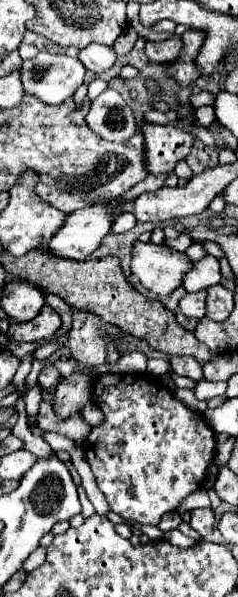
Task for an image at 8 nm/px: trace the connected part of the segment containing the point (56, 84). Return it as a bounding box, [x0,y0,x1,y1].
[19,51,85,105]

